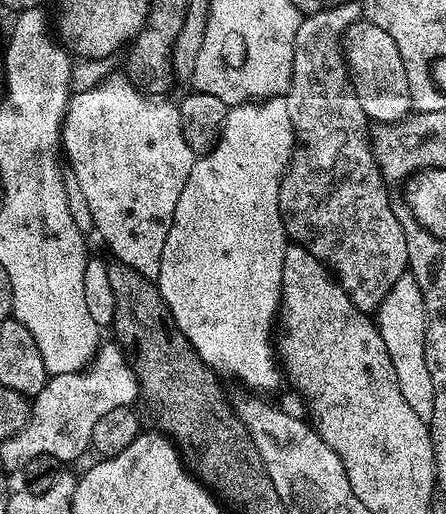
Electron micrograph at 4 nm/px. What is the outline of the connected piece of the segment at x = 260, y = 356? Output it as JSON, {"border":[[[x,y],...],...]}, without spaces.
{"border":[[[287,98],[258,99],[229,106],[228,116],[224,119],[224,128],[220,131],[220,139],[210,150],[203,152],[197,158],[196,164],[190,169],[190,177],[186,177],[186,185],[182,185],[182,197],[178,197],[178,205],[174,209],[174,221],[170,225],[170,233],[166,233],[166,245],[162,245],[160,271],[154,280],[162,301],[168,306],[168,314],[172,317],[173,326],[187,337],[200,359],[217,374],[224,373],[236,377],[248,386],[249,390],[258,393],[274,390],[279,385],[280,379],[282,380],[282,367],[274,348],[274,334],[280,308],[282,262],[285,260],[285,249],[290,246],[290,240],[284,231],[284,218],[280,212],[280,186],[289,165],[292,164],[292,152],[296,148],[296,134],[290,121]]]}

